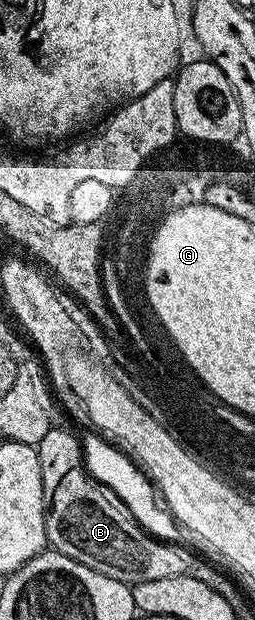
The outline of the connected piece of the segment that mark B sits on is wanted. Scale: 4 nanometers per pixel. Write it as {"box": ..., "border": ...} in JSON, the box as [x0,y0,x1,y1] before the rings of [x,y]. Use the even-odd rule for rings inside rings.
{"box":[36,428,194,584],"border":[[[53,428],[36,447],[42,464],[44,523],[48,546],[60,554],[102,572],[119,582],[135,584],[146,580],[166,580],[166,576],[189,573],[194,561],[191,549],[176,542],[160,541],[136,522],[123,505],[88,472],[82,442],[68,430]]]}

